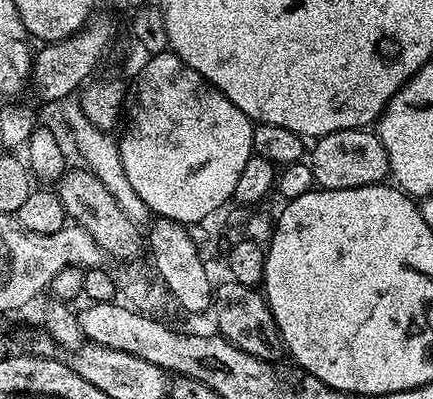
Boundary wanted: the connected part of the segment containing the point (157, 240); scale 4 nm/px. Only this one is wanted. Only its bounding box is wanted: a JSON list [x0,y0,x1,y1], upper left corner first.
[145,217,213,314]

